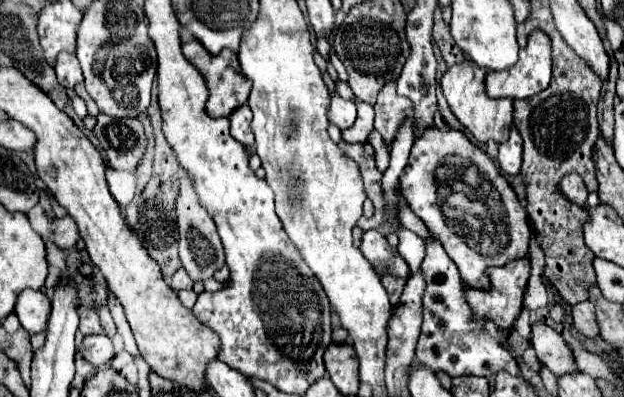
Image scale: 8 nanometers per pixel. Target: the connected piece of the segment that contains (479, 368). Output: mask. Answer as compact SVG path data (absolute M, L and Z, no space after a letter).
M432 235L432 243L426 245L422 273L426 279L424 323L416 345L416 359L428 365L432 371L446 371L450 377L482 375L490 379L490 377L496 377L500 371L520 377L516 359L502 345L498 345L480 323L472 319L470 309L464 301L462 279L458 275L458 269L444 253L442 245L436 243L434 235Z

